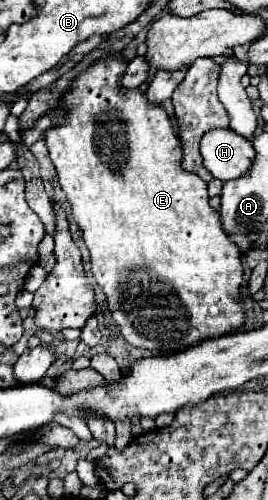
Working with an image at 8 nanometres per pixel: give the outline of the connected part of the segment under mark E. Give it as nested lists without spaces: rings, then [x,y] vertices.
[[[112,54],[112,56],[106,56],[98,62],[94,62],[86,72],[82,72],[74,80],[70,92],[64,96],[64,100],[60,104],[68,110],[64,122],[58,122],[54,126],[54,130],[48,130],[44,140],[46,140],[50,158],[56,166],[56,172],[58,172],[58,184],[64,190],[66,200],[70,202],[72,216],[82,230],[86,248],[90,250],[92,276],[96,278],[98,286],[104,290],[106,302],[110,304],[112,318],[114,318],[120,334],[124,336],[126,342],[130,342],[136,348],[148,348],[148,350],[158,350],[158,352],[178,352],[178,350],[194,346],[202,340],[226,336],[226,334],[242,328],[244,306],[242,306],[242,300],[240,300],[240,286],[242,286],[244,266],[242,266],[242,258],[240,258],[240,248],[230,238],[224,236],[222,226],[220,226],[220,214],[214,212],[208,204],[206,182],[202,178],[198,178],[196,174],[180,168],[180,162],[182,162],[180,140],[178,140],[178,136],[172,128],[172,122],[166,116],[164,108],[150,104],[146,100],[146,96],[140,94],[140,90],[124,90],[120,86],[124,70],[126,70],[126,62],[120,60],[120,54]]]

